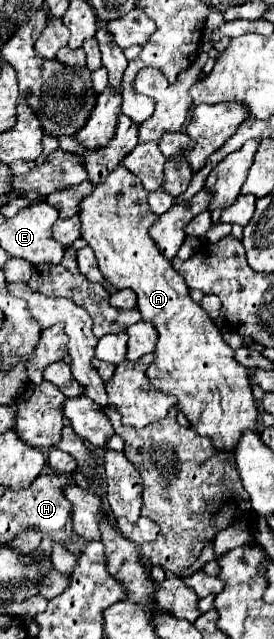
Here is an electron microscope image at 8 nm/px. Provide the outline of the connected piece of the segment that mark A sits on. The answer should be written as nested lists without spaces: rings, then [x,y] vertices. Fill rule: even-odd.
[[[123,164],[107,176],[103,184],[79,204],[81,236],[89,242],[103,276],[119,290],[129,288],[137,294],[137,310],[143,320],[151,322],[159,332],[155,344],[155,360],[147,368],[153,388],[175,394],[181,412],[201,436],[209,436],[219,450],[233,450],[243,430],[257,426],[257,408],[247,380],[247,368],[235,358],[225,344],[219,328],[209,314],[191,300],[185,280],[175,272],[157,244],[149,236],[149,228],[157,220],[147,206],[147,190],[139,178],[131,176]]]

